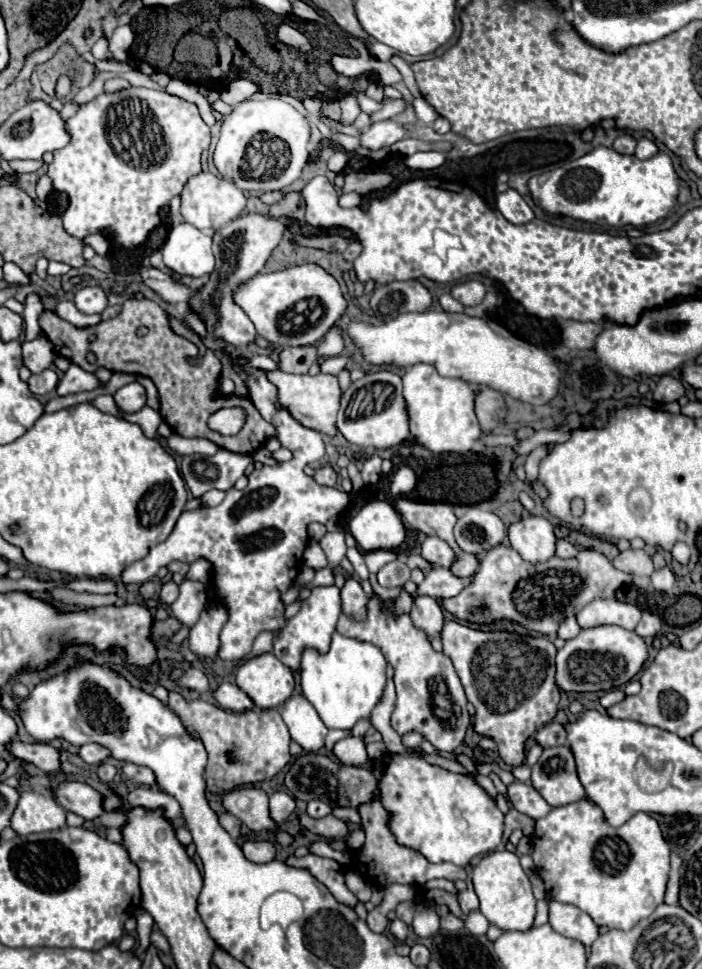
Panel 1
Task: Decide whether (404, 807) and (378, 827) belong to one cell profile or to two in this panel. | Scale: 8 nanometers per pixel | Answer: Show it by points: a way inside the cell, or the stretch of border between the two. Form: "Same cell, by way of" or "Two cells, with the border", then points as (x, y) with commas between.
Two cells, with the border (381, 800), (384, 809), (391, 813), (389, 828), (392, 830), (393, 836), (396, 836), (400, 845), (415, 849), (432, 863), (450, 862), (459, 866)

